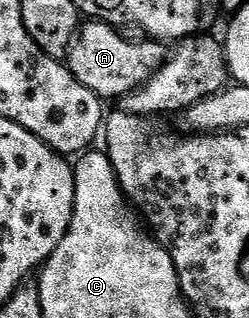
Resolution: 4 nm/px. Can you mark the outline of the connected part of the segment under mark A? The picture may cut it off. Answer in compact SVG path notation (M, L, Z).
M87 20L79 27L71 49L67 51L65 65L101 100L118 100L124 95L143 86L157 68L167 61L168 47L159 40L143 40L147 42L130 42L122 38L120 31L109 22Z

